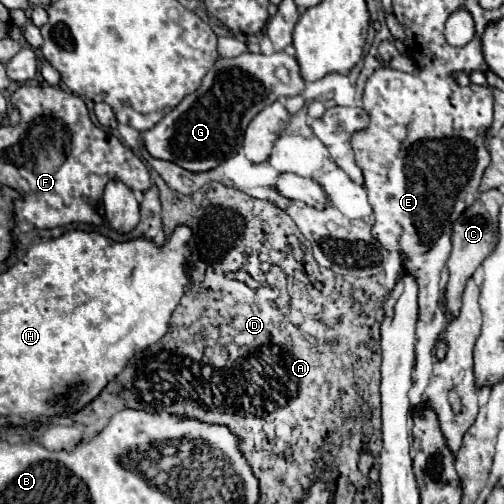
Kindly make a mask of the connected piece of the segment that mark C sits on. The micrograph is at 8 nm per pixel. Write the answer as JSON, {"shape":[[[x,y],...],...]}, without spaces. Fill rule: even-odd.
{"shape":[[[476,200],[470,208],[466,208],[462,212],[462,216],[452,224],[452,254],[446,262],[448,268],[448,286],[446,286],[446,294],[444,294],[444,302],[446,302],[446,310],[458,316],[460,314],[460,300],[464,294],[464,284],[468,282],[468,278],[472,278],[472,274],[478,270],[478,266],[492,254],[492,248],[496,248],[496,240],[498,240],[498,216],[490,214],[480,200]]]}

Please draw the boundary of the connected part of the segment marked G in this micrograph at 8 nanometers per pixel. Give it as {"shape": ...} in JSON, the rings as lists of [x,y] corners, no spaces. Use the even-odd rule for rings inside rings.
{"shape":[[[244,52],[240,56],[234,58],[220,58],[210,72],[204,76],[202,86],[188,94],[172,112],[168,112],[152,130],[144,132],[144,146],[148,148],[148,152],[154,158],[160,160],[170,160],[176,162],[178,166],[190,170],[190,172],[204,172],[204,170],[212,170],[214,166],[218,166],[220,162],[224,162],[228,156],[232,156],[234,152],[240,150],[242,146],[242,138],[244,138],[244,130],[248,126],[248,122],[268,104],[272,104],[276,98],[288,98],[288,96],[296,96],[302,94],[306,82],[300,76],[300,68],[296,68],[296,58],[288,56],[286,52],[274,52],[270,56],[266,54],[252,54],[252,52]],[[276,66],[286,66],[290,72],[290,84],[282,84],[278,78],[274,78],[274,68]]]}

